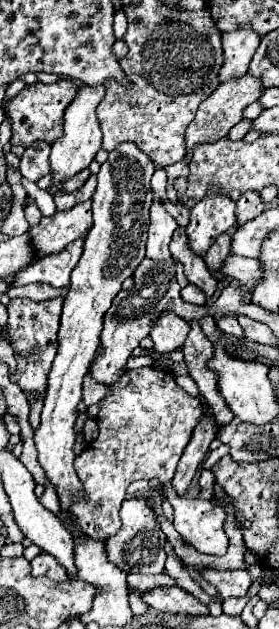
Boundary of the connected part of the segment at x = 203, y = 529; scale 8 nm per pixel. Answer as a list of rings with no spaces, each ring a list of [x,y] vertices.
[[[171,482],[165,484],[165,491],[167,500],[171,502],[171,506],[175,510],[173,526],[181,534],[181,538],[185,542],[189,542],[201,554],[223,556],[227,552],[227,536],[225,536],[225,530],[223,530],[227,514],[225,514],[225,508],[221,506],[221,502],[203,500],[203,498],[179,498],[173,490]]]

